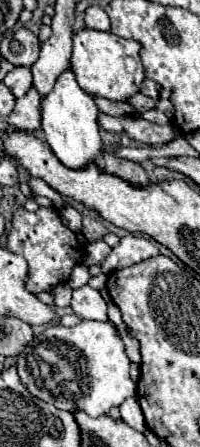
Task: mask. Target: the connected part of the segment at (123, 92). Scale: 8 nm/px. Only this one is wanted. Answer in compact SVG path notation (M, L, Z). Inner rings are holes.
M80 29L72 35L72 59L70 69L76 75L78 85L90 93L110 101L124 101L140 91L140 83L144 81L144 67L140 61L140 43L122 39L114 33L96 31L96 29Z

